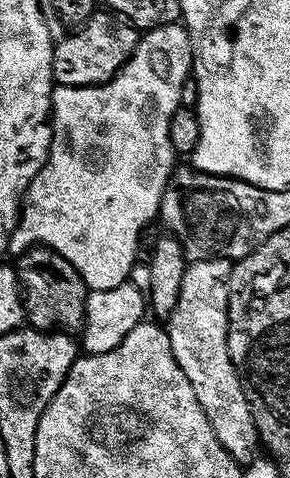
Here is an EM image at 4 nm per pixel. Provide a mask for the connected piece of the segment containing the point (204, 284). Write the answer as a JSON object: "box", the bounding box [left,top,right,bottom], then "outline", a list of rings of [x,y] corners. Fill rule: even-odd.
{"box":[165,260,261,462],"outline":[[[197,260],[188,263],[185,278],[181,282],[181,294],[177,298],[177,306],[173,306],[173,314],[166,317],[165,327],[169,334],[169,346],[173,346],[173,358],[177,358],[177,366],[185,370],[185,378],[189,378],[189,386],[193,386],[193,394],[197,394],[197,402],[201,402],[201,410],[205,410],[205,418],[209,418],[213,434],[217,434],[217,442],[221,442],[221,446],[229,450],[234,460],[250,462],[256,459],[255,447],[258,449],[261,441],[239,375],[229,358],[227,281],[231,279],[232,267],[230,260]]]}

